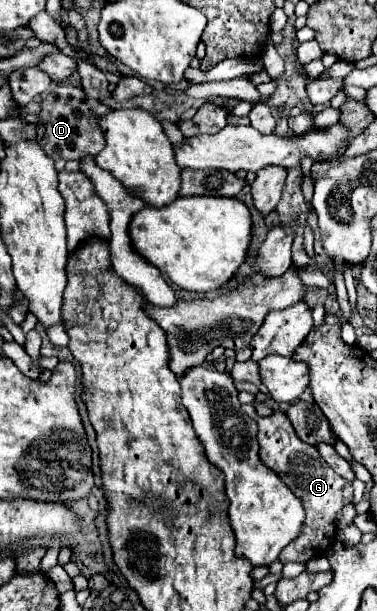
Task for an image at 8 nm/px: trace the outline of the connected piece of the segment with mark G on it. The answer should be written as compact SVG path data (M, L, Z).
M245 404L241 410L257 422L257 442L259 442L259 458L261 462L271 468L279 478L291 488L291 492L303 502L305 506L305 526L303 532L297 540L293 540L287 548L283 548L279 560L283 564L287 562L309 562L317 556L323 554L323 550L317 550L315 546L333 546L335 536L337 536L337 526L335 526L335 516L337 512L347 506L353 500L353 488L349 480L343 480L327 462L319 456L319 452L311 446L299 440L295 434L289 418L283 412L273 412L267 418L257 416L255 408Z

